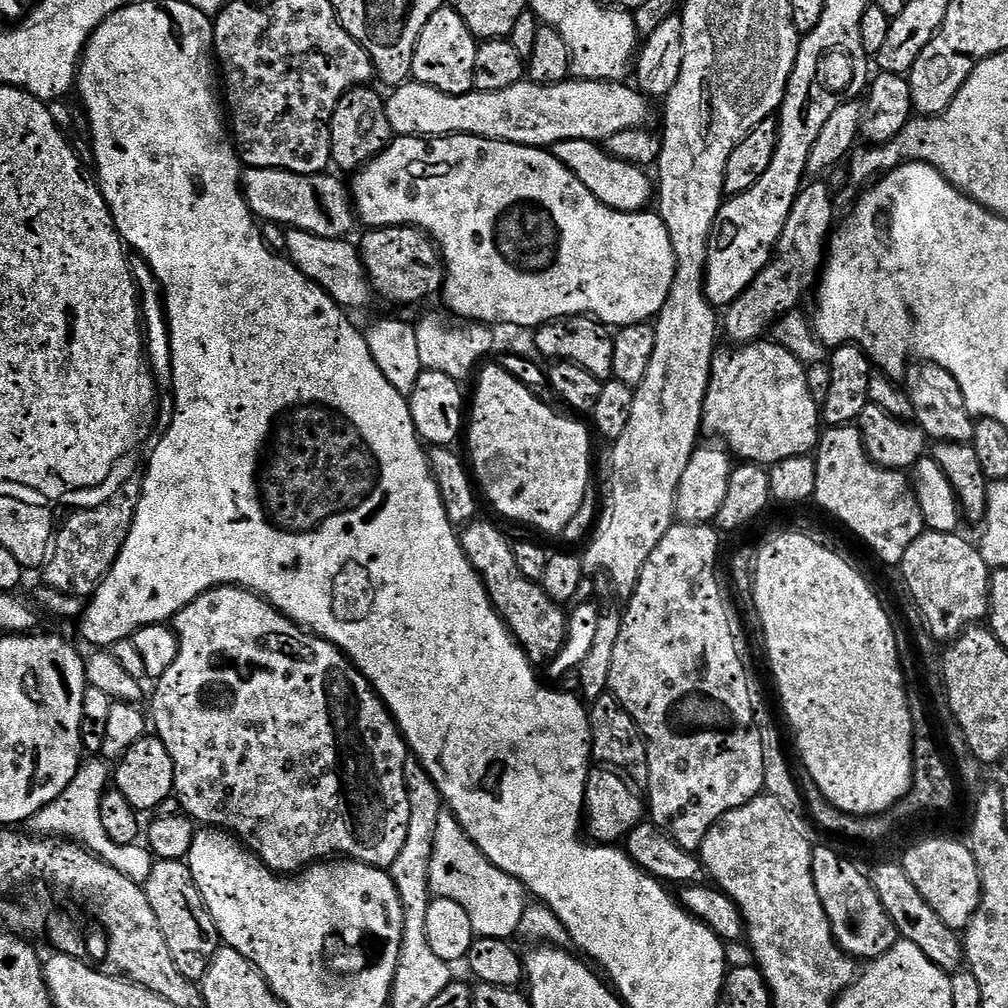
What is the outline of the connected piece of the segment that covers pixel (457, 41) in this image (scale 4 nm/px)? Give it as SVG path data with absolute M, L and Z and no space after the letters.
M447 6L430 14L430 22L422 26L422 34L418 34L418 46L414 46L414 62L412 63L411 79L418 84L434 86L434 90L442 90L446 94L466 94L474 89L474 54L478 41L475 34L462 22L456 11Z

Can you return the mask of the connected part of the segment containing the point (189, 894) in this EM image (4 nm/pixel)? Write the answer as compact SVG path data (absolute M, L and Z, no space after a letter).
M156 860L150 878L143 886L150 906L154 906L154 918L158 918L158 926L162 926L162 938L166 938L166 946L170 946L174 966L178 966L182 978L200 982L207 977L208 967L215 960L222 941L196 885L195 871L186 865L184 860Z

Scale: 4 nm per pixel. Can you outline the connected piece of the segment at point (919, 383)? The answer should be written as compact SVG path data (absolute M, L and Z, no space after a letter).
M916 362L909 367L906 373L907 383L912 383L912 388L907 389L910 402L914 406L916 415L915 424L923 430L925 437L932 442L943 442L946 444L971 444L972 435L976 429L976 420L966 410L966 398L962 398L962 389L959 388L958 382L954 382L954 374L950 370L942 370L942 366L929 364L927 362Z

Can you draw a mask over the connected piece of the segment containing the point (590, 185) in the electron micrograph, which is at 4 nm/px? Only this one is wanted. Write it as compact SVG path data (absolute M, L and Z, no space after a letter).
M563 140L551 145L550 150L606 206L619 212L639 212L649 207L648 199L654 196L654 180L644 173L647 171L641 165L619 160L594 140Z

